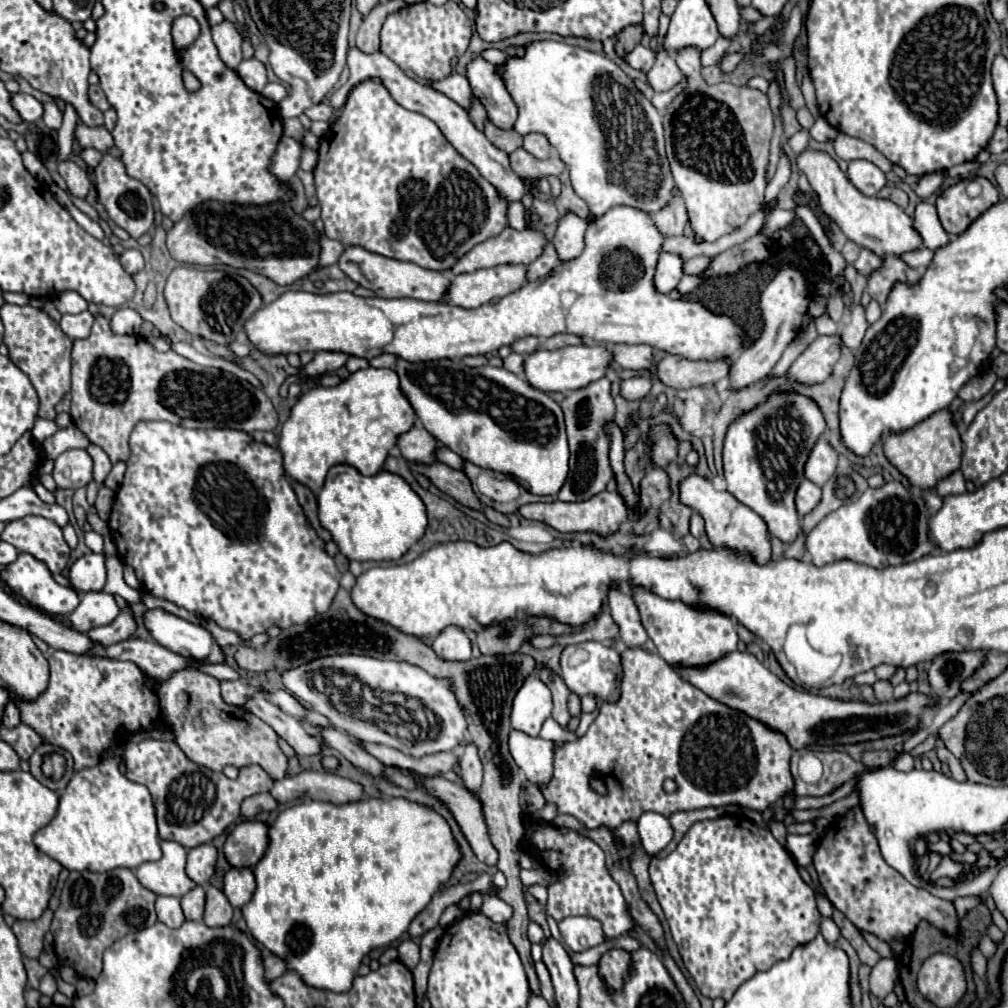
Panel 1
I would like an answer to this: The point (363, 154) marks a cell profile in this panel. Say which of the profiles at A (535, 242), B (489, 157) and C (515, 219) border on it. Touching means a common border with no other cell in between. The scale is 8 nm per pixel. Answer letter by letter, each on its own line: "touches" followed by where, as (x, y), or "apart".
A: touches (476, 245)
B: touches (437, 127)
C: touches (506, 214)

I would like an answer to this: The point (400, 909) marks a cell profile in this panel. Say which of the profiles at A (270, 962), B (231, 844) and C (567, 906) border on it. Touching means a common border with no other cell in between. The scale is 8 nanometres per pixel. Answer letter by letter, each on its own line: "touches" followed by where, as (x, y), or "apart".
A: touches (276, 955)
B: touches (265, 850)
C: apart

